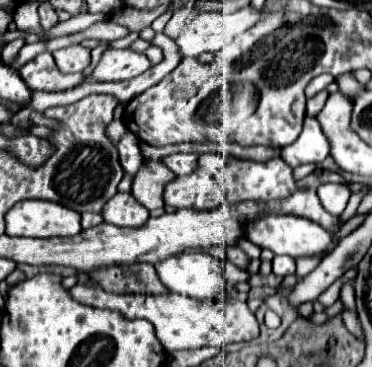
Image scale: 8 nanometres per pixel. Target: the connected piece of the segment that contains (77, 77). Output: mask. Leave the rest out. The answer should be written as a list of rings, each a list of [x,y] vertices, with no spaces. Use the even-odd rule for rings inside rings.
[[[40,52],[34,60],[20,68],[20,78],[30,86],[30,90],[60,92],[74,88],[84,82],[82,74],[62,74],[50,52]]]

